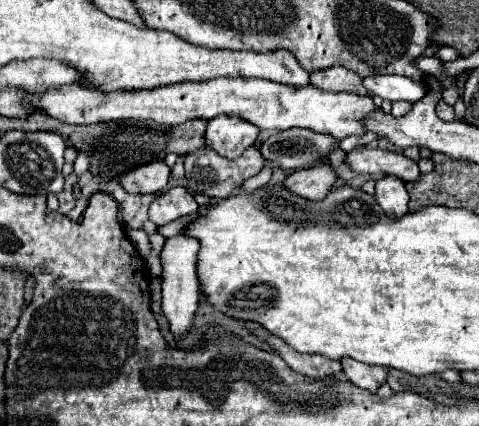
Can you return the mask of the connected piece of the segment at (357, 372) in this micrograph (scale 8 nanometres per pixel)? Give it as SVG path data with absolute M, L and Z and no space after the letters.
M343 358L339 362L343 366L343 374L347 376L347 380L359 388L365 388L369 392L377 392L377 388L385 382L385 376L387 376L385 366L371 366L371 364L357 362L353 358Z

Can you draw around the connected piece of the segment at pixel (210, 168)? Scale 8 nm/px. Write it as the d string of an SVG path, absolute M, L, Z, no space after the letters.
M255 146L247 148L245 154L237 160L227 160L227 158L211 152L209 148L201 148L201 150L191 152L191 154L185 156L185 176L189 180L189 190L199 192L199 194L207 194L211 198L231 196L231 192L235 188L239 188L247 178L259 174L263 166L265 166L265 160L263 160L259 148L255 148Z

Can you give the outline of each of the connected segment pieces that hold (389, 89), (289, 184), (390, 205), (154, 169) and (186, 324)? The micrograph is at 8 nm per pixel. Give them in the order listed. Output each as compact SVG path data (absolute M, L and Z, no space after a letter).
M371 76L371 78L363 78L363 84L375 96L389 98L393 102L395 100L417 102L427 94L425 82L413 82L411 78L405 76Z
M315 166L307 170L295 170L283 182L289 192L303 196L307 200L323 200L331 186L335 184L337 174L331 166Z
M385 176L385 178L377 180L375 200L389 218L405 216L407 214L407 202L409 202L405 182L395 178L395 176Z
M157 160L123 174L119 182L131 194L155 194L165 190L165 186L169 184L169 176L171 168L163 160Z
M179 232L173 238L167 238L163 250L159 252L161 258L161 280L163 280L163 314L167 316L171 324L171 332L175 338L181 338L193 322L193 314L197 310L199 302L199 278L197 278L197 252L199 252L199 240L187 236L185 232Z

